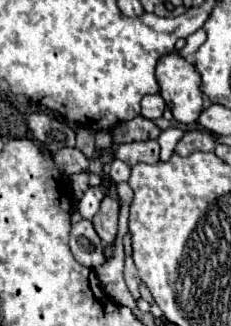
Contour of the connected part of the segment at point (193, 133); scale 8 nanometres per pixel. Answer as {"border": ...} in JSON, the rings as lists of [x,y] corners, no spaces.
{"border":[[[187,129],[185,135],[179,139],[177,147],[175,147],[175,153],[177,155],[191,155],[193,151],[213,151],[215,149],[215,141],[199,131],[199,129]]]}

